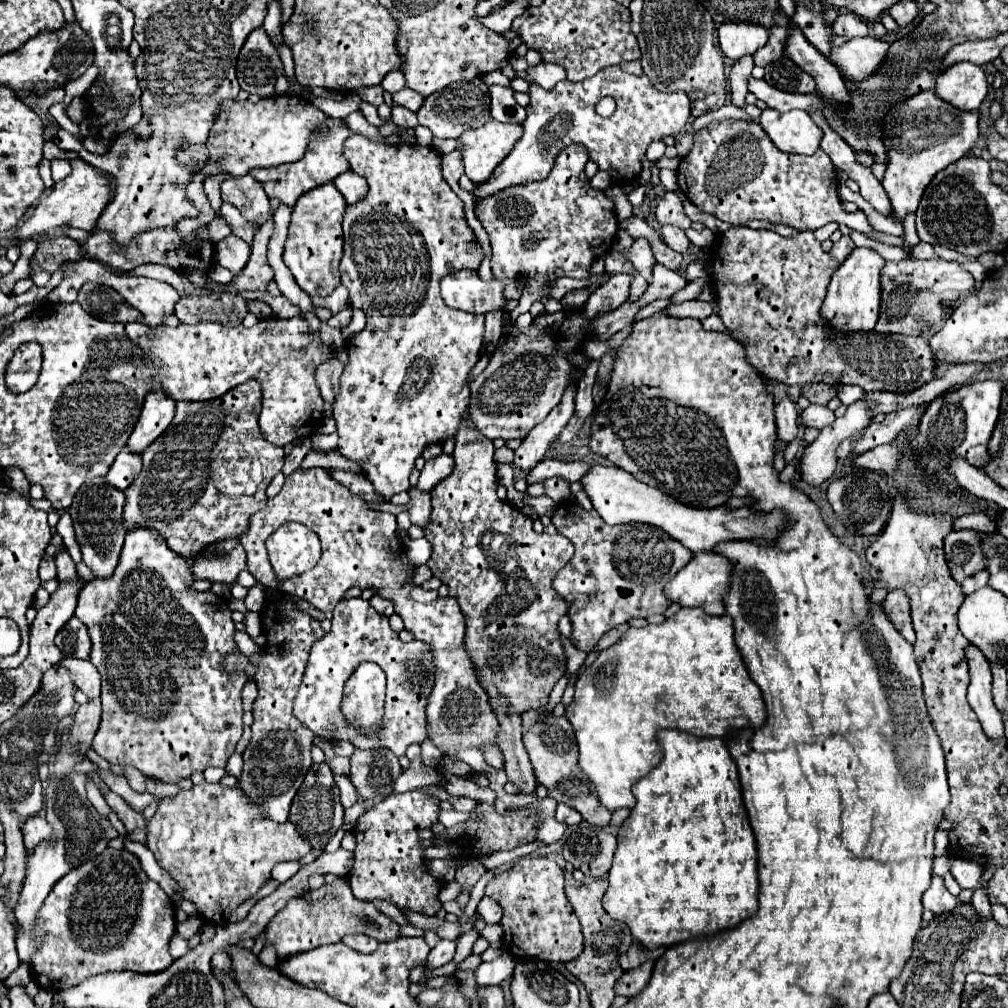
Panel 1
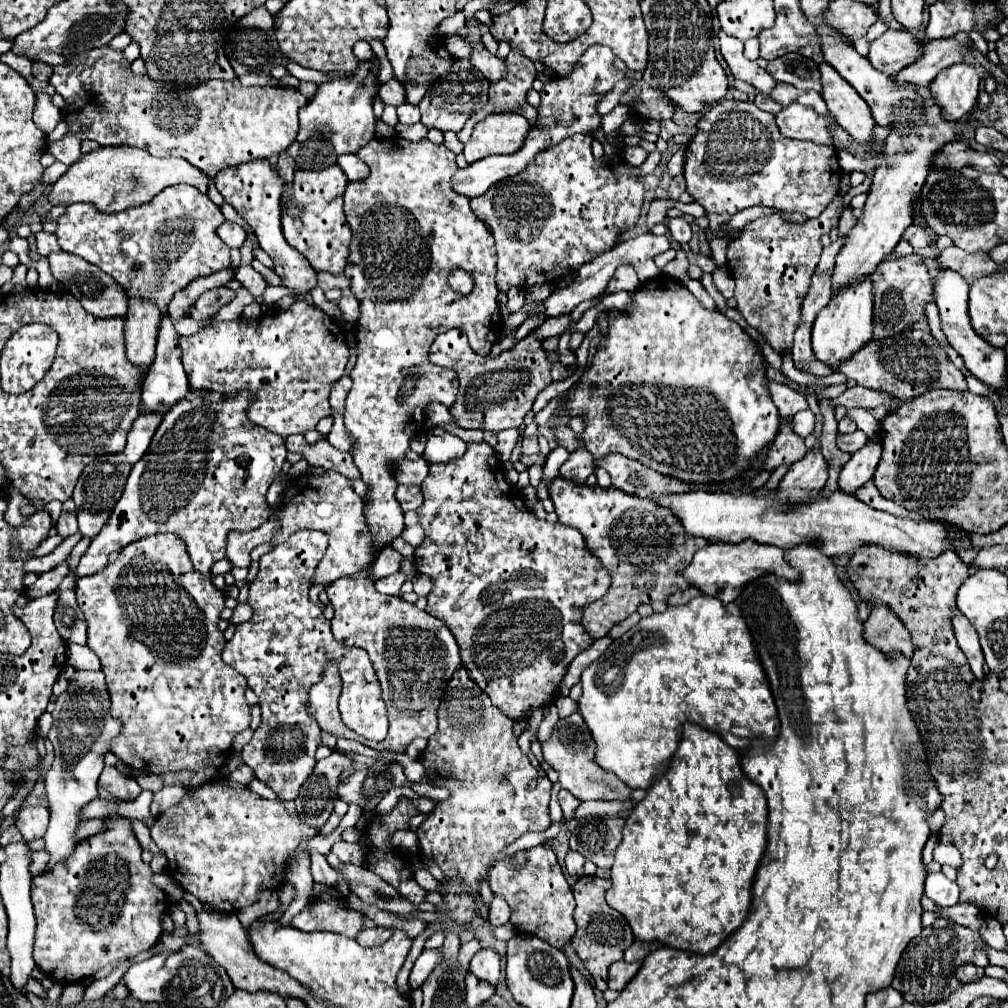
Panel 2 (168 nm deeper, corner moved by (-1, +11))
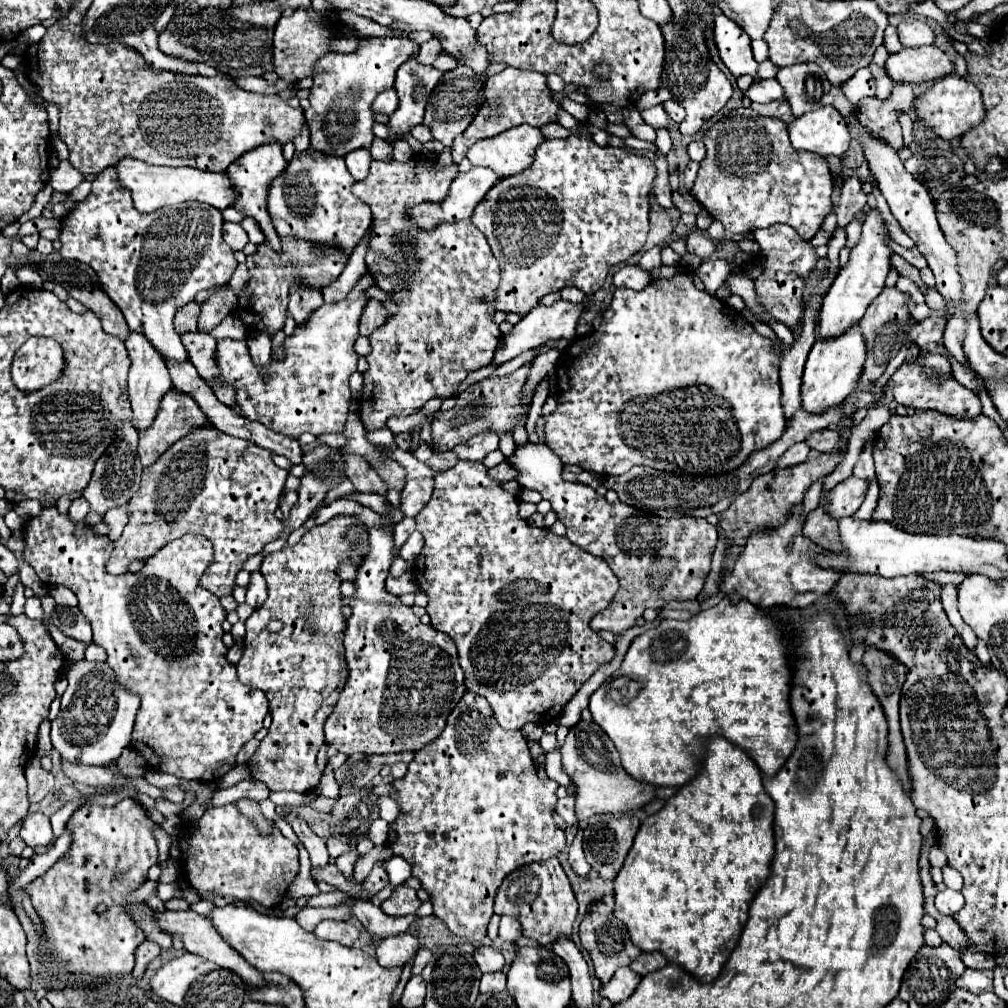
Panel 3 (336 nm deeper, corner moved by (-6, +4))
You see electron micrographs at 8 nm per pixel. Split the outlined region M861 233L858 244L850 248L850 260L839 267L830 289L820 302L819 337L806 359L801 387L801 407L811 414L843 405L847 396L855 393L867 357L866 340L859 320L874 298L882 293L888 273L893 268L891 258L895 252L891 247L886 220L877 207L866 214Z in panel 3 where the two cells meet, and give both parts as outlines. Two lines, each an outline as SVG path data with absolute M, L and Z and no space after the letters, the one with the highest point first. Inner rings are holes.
M877 207L866 214L861 233L858 244L850 248L850 260L839 267L830 289L820 302L819 339L838 337L854 323L859 323L870 303L882 293L888 273L893 268L891 258L895 252L891 247L886 220Z
M859 323L838 334L838 337L815 339L806 359L802 377L801 400L806 412L817 414L831 406L843 405L849 394L855 393L867 357L865 336Z

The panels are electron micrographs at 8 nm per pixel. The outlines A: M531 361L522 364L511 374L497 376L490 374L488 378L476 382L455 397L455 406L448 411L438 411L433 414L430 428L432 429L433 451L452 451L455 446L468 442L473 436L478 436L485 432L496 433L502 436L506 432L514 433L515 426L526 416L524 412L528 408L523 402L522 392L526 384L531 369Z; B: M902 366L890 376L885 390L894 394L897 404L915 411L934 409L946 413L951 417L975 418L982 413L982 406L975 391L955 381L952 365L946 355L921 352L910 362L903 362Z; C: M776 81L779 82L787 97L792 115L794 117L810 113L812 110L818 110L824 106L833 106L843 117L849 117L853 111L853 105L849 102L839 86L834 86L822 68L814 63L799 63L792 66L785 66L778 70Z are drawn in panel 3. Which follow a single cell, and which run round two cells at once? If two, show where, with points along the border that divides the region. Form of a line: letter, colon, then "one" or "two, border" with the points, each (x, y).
A: one
B: one
C: one

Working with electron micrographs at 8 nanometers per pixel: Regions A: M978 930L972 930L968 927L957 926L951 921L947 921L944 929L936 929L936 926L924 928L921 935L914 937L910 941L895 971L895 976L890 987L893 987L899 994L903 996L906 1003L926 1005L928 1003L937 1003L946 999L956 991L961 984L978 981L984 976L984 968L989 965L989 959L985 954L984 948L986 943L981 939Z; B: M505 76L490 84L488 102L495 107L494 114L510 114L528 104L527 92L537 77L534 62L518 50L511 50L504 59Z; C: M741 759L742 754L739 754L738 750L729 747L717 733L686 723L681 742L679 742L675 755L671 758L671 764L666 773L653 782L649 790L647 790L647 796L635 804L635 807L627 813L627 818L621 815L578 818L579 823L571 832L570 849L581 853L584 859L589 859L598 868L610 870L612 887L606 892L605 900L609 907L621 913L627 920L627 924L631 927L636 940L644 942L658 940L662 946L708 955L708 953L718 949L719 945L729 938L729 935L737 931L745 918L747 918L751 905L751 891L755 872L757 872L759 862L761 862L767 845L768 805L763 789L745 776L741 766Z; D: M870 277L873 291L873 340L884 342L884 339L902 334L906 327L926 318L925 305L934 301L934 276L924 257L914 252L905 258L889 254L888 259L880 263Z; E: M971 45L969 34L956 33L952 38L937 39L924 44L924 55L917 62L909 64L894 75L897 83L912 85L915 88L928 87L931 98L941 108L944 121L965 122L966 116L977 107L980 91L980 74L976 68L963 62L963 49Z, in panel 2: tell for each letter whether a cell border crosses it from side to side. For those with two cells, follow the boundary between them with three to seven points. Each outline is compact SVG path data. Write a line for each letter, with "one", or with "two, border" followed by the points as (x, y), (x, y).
A: two, border (983, 968), (972, 962), (961, 963), (955, 969), (955, 976), (962, 983)
B: one
C: two, border (626, 818), (621, 830), (622, 838), (614, 850), (610, 869)
D: one
E: two, border (962, 62), (956, 62), (943, 68), (930, 81), (928, 86)

